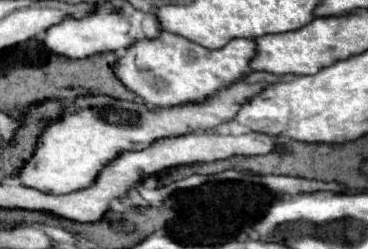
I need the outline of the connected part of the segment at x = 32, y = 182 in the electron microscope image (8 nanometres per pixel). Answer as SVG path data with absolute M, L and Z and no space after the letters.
M255 72L231 88L221 90L205 104L185 104L167 110L145 110L109 96L77 98L75 102L65 104L63 116L41 132L35 154L21 168L19 178L27 186L47 194L71 194L75 190L85 190L91 186L91 182L95 182L99 170L103 170L103 166L107 166L115 154L123 154L123 150L145 150L159 138L177 138L179 134L213 130L223 122L231 122L235 120L235 114L243 102L249 102L255 98L255 94L267 90L267 86L273 86L279 80L283 78L267 72Z

